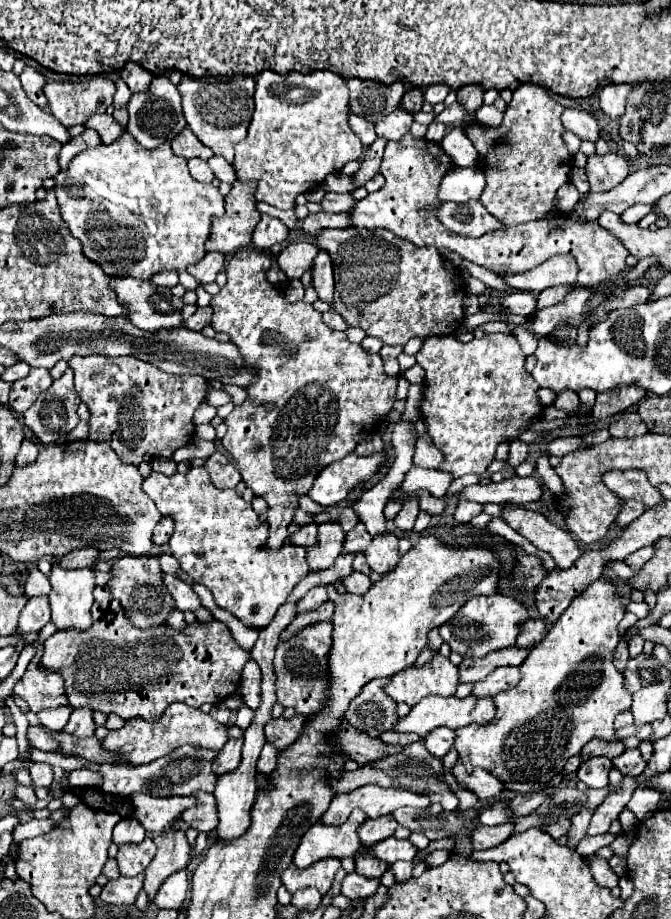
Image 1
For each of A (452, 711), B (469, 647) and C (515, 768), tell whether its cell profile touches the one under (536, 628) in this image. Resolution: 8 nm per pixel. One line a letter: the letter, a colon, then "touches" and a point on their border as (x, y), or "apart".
A: apart
B: touches (519, 630)
C: touches (541, 639)

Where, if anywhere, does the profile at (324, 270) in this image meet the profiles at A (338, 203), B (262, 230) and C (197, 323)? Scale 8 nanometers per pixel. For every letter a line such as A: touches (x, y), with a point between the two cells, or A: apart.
A: apart
B: apart
C: apart

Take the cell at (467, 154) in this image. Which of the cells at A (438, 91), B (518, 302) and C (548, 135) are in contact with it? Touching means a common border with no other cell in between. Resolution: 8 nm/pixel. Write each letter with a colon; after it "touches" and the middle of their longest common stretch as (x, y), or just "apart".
A: apart
B: apart
C: touches (473, 145)

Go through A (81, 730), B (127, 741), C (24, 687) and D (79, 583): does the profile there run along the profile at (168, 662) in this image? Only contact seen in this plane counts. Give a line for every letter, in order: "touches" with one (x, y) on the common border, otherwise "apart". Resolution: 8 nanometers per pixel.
A: touches (84, 706)
B: touches (164, 712)
C: touches (57, 674)
D: touches (80, 630)

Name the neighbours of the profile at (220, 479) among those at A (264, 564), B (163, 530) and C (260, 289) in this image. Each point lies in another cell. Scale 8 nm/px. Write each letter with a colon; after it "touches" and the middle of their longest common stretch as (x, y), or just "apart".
A: touches (213, 483)
B: apart
C: touches (235, 465)

